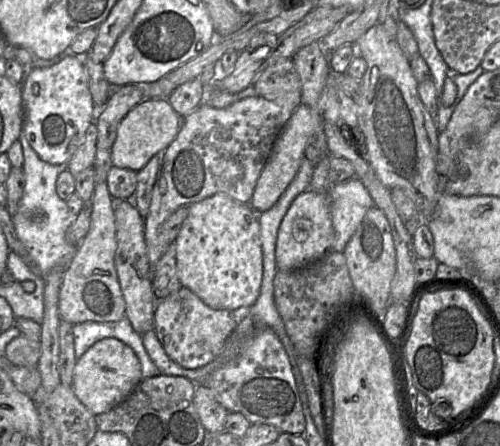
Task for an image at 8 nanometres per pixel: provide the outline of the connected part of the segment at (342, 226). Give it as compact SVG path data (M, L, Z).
M354 176L330 189L329 204L334 228L331 250L343 253L366 212L374 203L362 181Z

